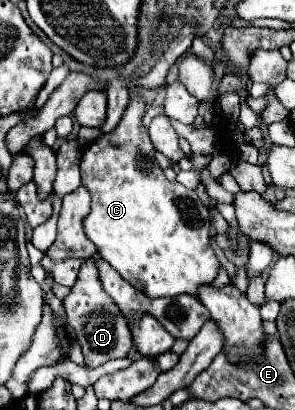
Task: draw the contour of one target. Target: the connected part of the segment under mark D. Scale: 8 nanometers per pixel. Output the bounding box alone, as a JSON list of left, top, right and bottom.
[63,260,133,366]

